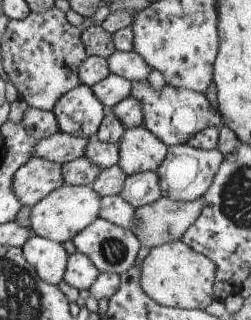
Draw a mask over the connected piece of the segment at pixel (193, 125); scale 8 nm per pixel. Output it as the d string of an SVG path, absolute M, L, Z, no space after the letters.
M143 79L142 81L132 82L130 95L140 102L144 125L168 147L171 145L187 143L192 136L195 136L195 133L198 133L204 128L217 127L220 129L222 127L222 115L211 105L211 102L207 99L205 93L198 93L183 87L175 88L174 86L167 84L160 90L157 90L149 83L149 81L147 81L147 79Z

